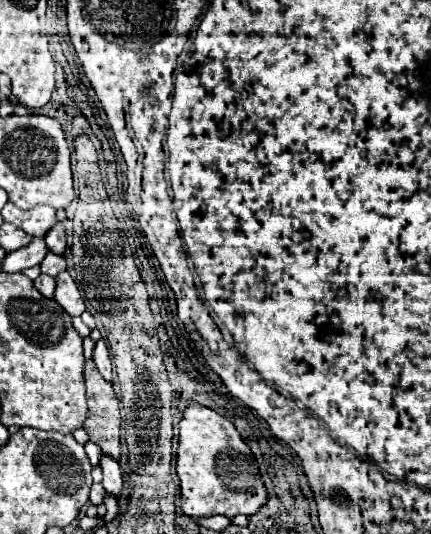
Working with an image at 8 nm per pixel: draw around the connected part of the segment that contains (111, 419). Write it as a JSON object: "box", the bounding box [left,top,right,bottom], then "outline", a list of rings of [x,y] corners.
{"box":[84,360,120,458],"outline":[[[92,360],[84,366],[86,396],[88,396],[88,420],[84,420],[84,430],[90,440],[98,444],[112,458],[120,458],[120,404],[114,394],[112,384],[108,384]]]}

